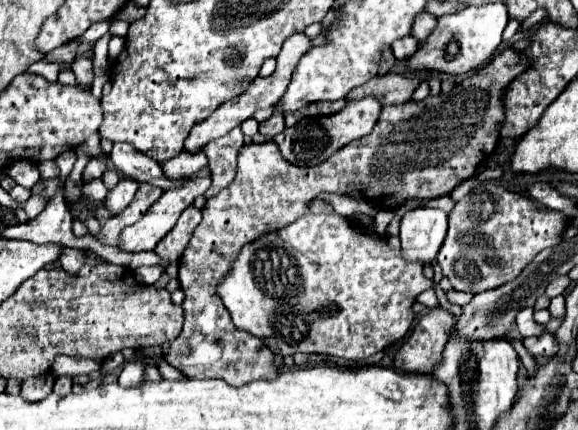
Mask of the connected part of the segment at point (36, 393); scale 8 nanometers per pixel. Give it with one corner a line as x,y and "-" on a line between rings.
36,376
36,378
28,378
26,382
22,382
22,392
20,394
28,402
38,402
52,392
52,386
54,386
54,380
50,380
50,382
40,380
38,382
38,376

